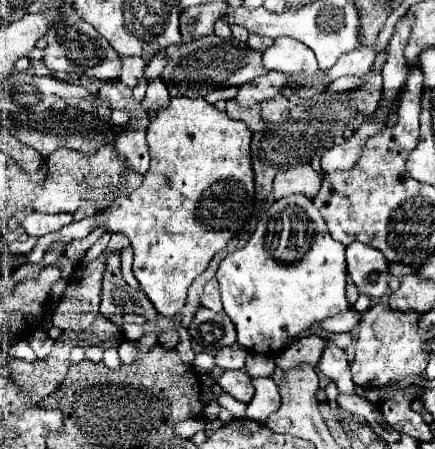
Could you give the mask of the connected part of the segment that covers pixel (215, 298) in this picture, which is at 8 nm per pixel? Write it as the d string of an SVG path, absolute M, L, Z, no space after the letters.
M212 278L200 296L200 302L204 308L210 308L212 312L222 312L222 300L220 300L220 290L218 290L218 280Z

